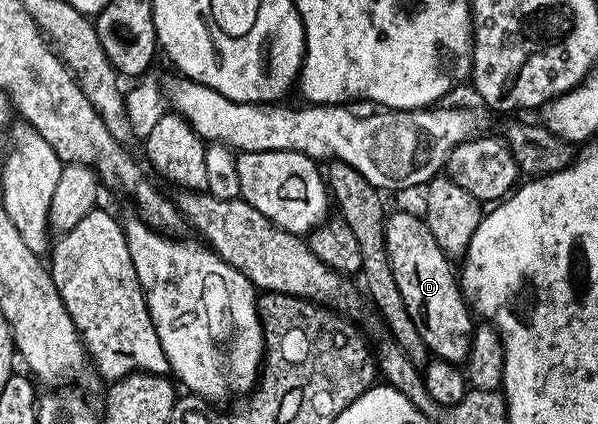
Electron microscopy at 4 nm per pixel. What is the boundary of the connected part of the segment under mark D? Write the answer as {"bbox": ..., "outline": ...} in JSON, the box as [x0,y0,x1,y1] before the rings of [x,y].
{"bbox":[385,213,472,366],"outline":[[[395,213],[385,221],[385,247],[389,255],[389,265],[393,267],[393,279],[397,279],[397,287],[401,287],[401,299],[405,299],[405,307],[409,307],[409,315],[413,319],[421,339],[425,339],[428,350],[440,361],[462,366],[471,353],[472,310],[463,295],[460,278],[451,270],[452,258],[437,247],[437,239],[433,239],[433,231],[429,231],[426,220],[415,213]]]}

